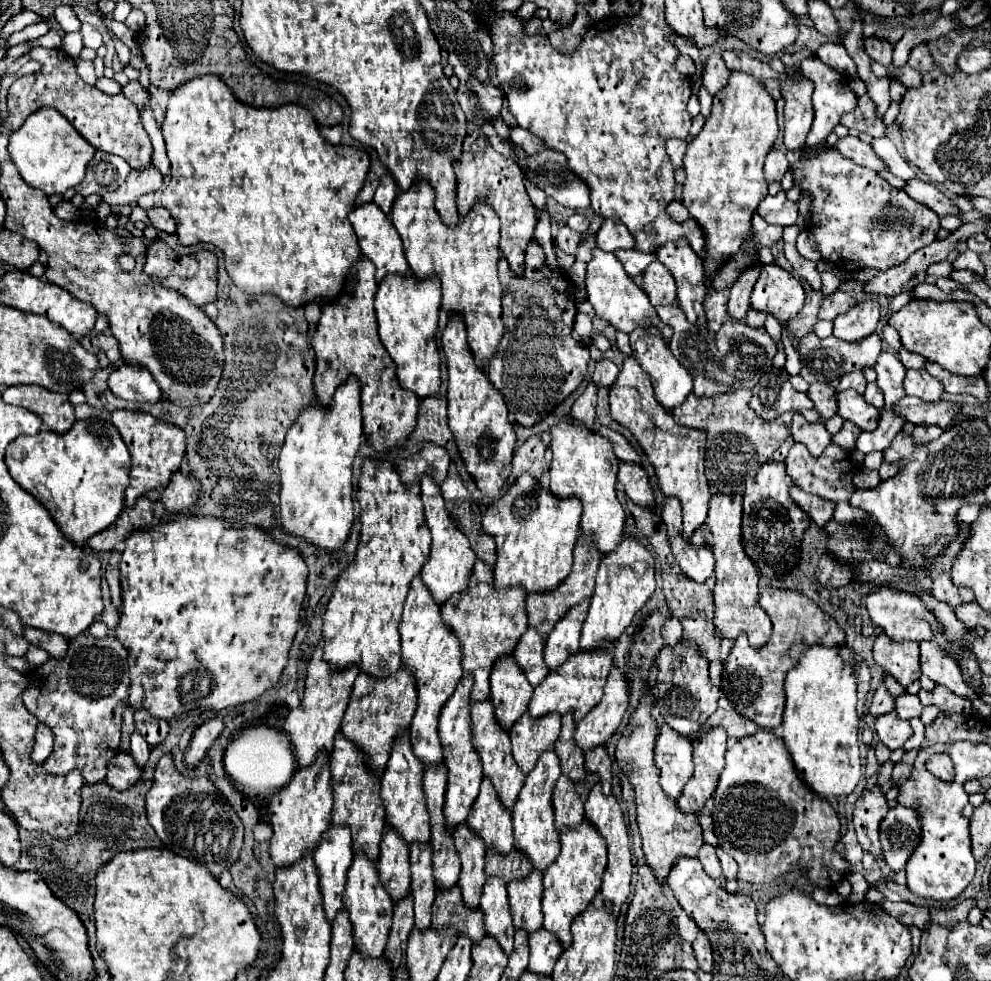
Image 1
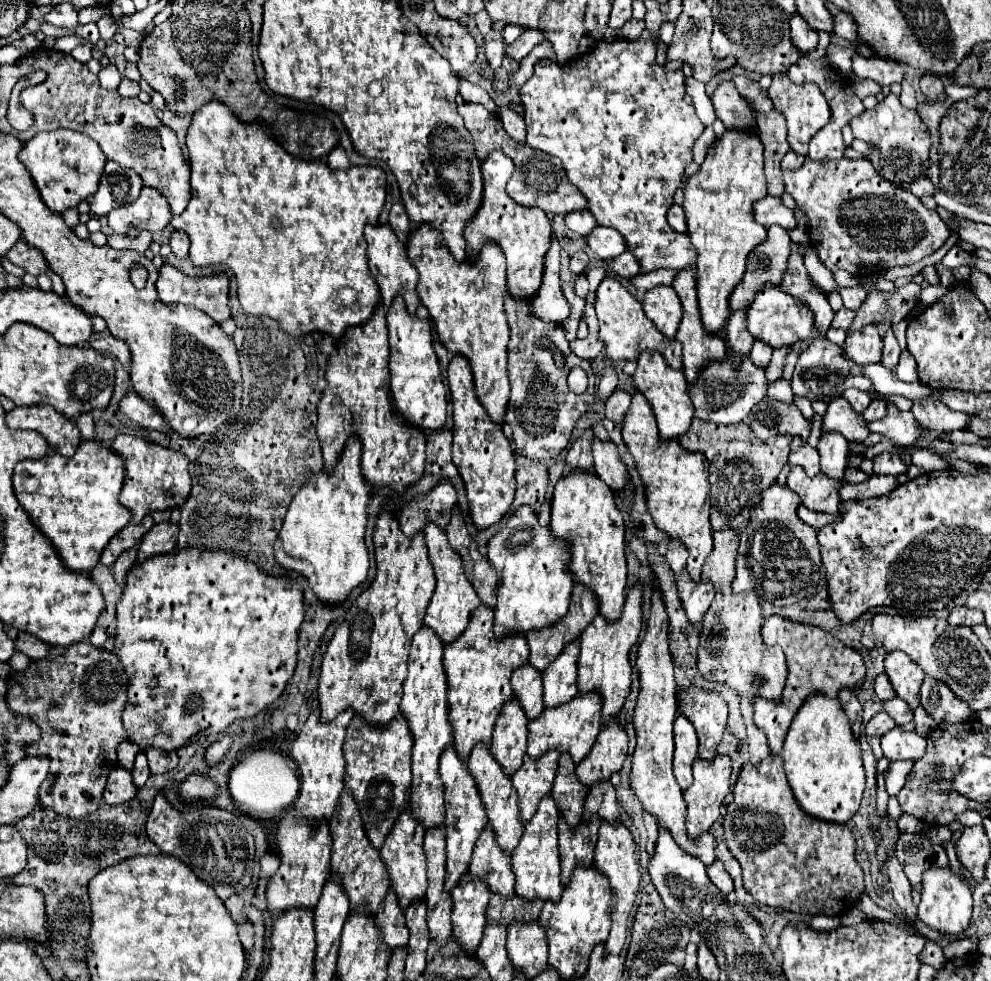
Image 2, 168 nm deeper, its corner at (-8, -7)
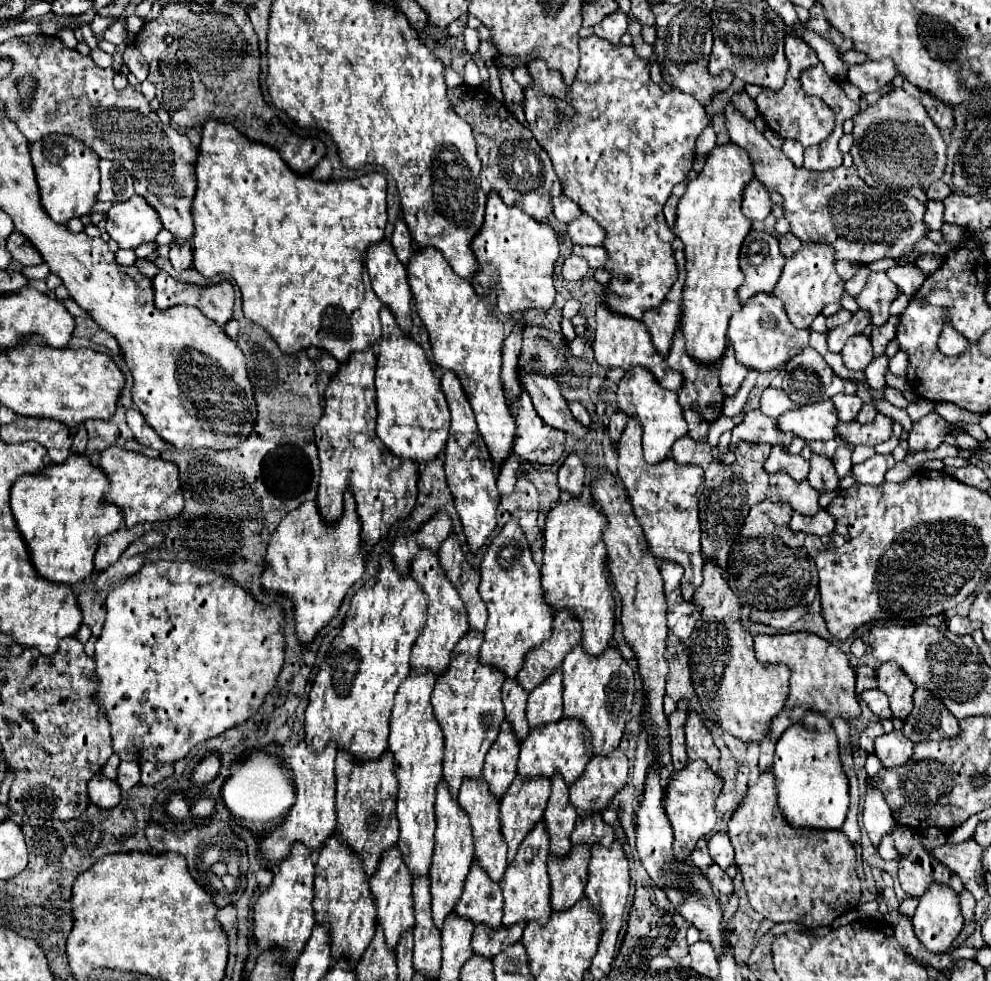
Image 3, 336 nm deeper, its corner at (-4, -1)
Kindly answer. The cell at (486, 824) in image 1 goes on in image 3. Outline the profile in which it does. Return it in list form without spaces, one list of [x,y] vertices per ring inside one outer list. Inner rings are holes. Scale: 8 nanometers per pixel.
[[[472,861],[470,873],[464,881],[462,897],[456,903],[456,913],[462,917],[470,917],[474,923],[486,923],[490,927],[502,925],[504,915],[504,895],[498,883],[494,883],[484,867]]]

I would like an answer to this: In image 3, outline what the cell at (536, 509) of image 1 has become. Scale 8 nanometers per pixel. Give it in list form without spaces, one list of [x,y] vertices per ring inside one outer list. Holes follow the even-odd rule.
[[[510,521],[488,545],[480,569],[480,595],[488,607],[488,623],[480,649],[482,663],[504,669],[506,677],[516,677],[524,655],[552,635],[554,609],[544,599],[540,567],[536,565],[530,545],[518,521]]]

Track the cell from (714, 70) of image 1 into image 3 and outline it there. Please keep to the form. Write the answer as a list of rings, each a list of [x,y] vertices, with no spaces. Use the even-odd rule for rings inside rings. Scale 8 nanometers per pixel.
[[[730,101],[724,103],[722,115],[730,141],[750,153],[756,179],[760,179],[770,191],[782,193],[786,219],[792,225],[792,233],[804,245],[830,245],[836,259],[868,265],[884,257],[906,259],[912,255],[914,243],[928,237],[930,227],[924,221],[926,205],[918,199],[868,187],[860,179],[856,165],[840,165],[830,171],[810,171],[804,167],[796,169],[796,165],[792,165],[792,161],[788,161],[780,149],[774,149],[768,143],[754,121],[748,121]]]

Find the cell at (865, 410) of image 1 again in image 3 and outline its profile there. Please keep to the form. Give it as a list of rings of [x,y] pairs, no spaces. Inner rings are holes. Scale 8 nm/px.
[[[830,399],[804,405],[796,411],[788,411],[778,417],[778,429],[792,431],[794,435],[808,441],[838,439],[838,431],[836,431],[838,423],[840,423],[838,413]]]

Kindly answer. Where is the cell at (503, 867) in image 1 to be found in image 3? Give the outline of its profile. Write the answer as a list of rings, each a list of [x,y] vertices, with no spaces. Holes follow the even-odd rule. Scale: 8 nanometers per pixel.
[[[478,923],[472,937],[472,949],[474,953],[484,953],[484,957],[494,957],[506,945],[520,941],[522,931],[524,931],[524,923],[516,923],[510,927],[500,925],[498,929],[490,929],[486,923]]]

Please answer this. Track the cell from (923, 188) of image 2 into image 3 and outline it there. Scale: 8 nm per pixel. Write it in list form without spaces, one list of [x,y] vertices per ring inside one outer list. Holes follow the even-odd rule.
[[[936,181],[934,185],[930,185],[928,187],[928,191],[926,191],[926,195],[928,195],[928,199],[944,199],[944,197],[948,197],[952,191],[950,191],[950,187],[946,185],[946,183],[942,183],[942,181]]]

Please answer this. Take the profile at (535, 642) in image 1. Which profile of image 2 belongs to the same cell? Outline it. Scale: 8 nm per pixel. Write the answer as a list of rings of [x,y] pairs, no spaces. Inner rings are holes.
[[[526,663],[512,673],[510,683],[512,683],[514,697],[520,701],[522,709],[526,713],[526,719],[530,719],[530,721],[536,719],[536,715],[540,715],[540,711],[544,709],[542,675],[538,675],[538,671]]]

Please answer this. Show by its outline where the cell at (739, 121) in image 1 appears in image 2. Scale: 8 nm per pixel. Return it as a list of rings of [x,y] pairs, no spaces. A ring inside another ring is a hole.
[[[726,131],[722,137],[714,141],[708,149],[708,155],[700,167],[700,173],[688,179],[684,189],[684,211],[688,223],[690,241],[698,253],[696,257],[696,291],[698,291],[698,307],[704,331],[710,335],[718,335],[730,317],[728,299],[734,287],[742,281],[746,269],[748,253],[766,239],[768,229],[754,221],[752,205],[754,201],[766,197],[766,179],[764,179],[764,145],[760,141],[758,131]]]

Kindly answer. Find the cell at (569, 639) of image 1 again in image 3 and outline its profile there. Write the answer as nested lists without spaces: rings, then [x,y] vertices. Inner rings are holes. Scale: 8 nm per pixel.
[[[556,669],[546,681],[542,681],[542,685],[538,685],[530,693],[528,709],[526,709],[526,717],[528,717],[530,727],[552,723],[562,717],[564,703],[562,703],[562,677],[560,677],[560,673],[562,671]]]

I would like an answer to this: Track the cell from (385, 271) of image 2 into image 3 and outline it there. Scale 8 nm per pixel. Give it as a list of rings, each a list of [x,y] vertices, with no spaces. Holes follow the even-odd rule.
[[[382,239],[366,249],[366,267],[372,281],[372,289],[378,299],[390,307],[404,333],[410,331],[410,285],[406,281],[406,267],[398,261],[390,241]]]

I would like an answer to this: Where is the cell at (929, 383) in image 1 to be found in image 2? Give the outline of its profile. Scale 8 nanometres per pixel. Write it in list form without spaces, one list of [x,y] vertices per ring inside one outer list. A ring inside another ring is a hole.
[[[934,397],[924,399],[924,401],[916,401],[912,407],[912,413],[924,429],[934,429],[934,431],[970,429],[970,415],[950,411],[948,407],[944,407]]]

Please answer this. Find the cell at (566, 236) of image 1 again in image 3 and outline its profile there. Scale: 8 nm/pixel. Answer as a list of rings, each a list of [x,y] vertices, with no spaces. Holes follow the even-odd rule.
[[[568,255],[566,259],[564,259],[564,265],[562,265],[562,275],[564,275],[564,279],[568,279],[568,281],[578,281],[578,279],[582,279],[584,275],[586,275],[586,271],[588,271],[588,263],[580,257],[580,255]]]

